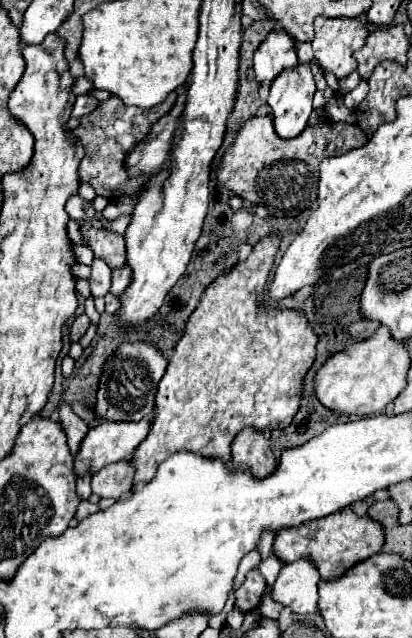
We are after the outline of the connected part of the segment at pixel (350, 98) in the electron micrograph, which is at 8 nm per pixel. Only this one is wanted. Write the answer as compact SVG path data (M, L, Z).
M362 80L352 92L348 92L346 96L344 96L344 104L346 104L346 108L350 108L350 110L354 110L364 98L366 98L366 94L368 94L368 82L366 80Z

